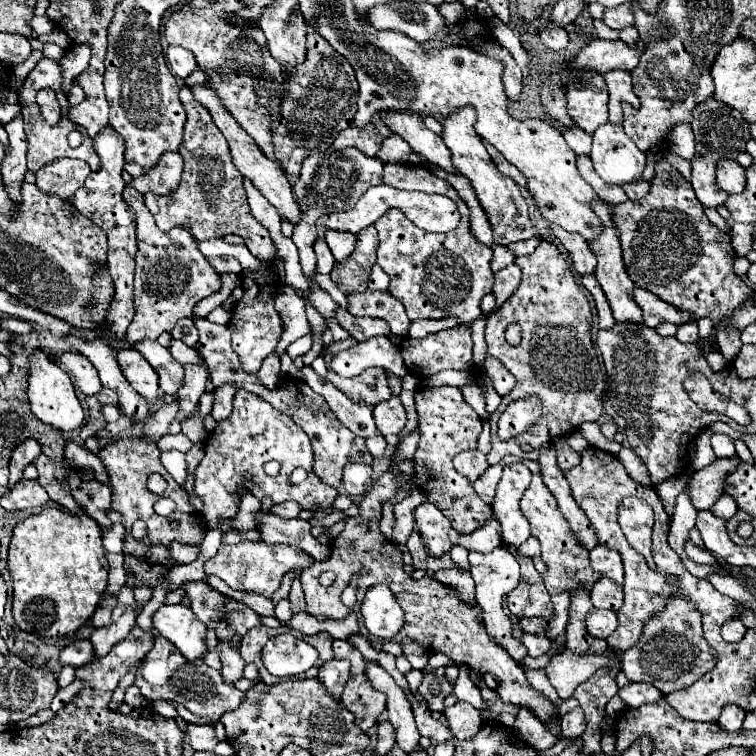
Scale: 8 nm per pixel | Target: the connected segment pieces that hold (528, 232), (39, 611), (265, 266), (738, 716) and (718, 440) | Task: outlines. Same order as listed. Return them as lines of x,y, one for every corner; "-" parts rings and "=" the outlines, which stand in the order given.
463,106
461,110
455,110
455,114
445,116
441,138
447,144
447,148
453,152
455,168
465,178
469,178
471,186
475,188
477,198
479,198
481,206
485,208
485,212
489,216
489,222
493,226
495,244
509,244
509,242
515,242
515,240
531,238
535,232
533,232
533,224
531,224
529,214
527,214
527,200
521,194
519,186
513,180
505,178
497,170
497,166
493,166
493,160
489,158
489,154
485,150
485,144
481,142
479,134
473,128
475,116
477,116
477,110
473,110
473,106
=
45,508
43,512
21,520
13,530
7,566
13,578
13,618
21,630
41,638
67,636
75,632
93,616
99,596
107,588
109,564
101,542
101,528
85,512
69,514
59,508
=
259,260
259,270
243,270
241,274
243,296
231,310
229,330
233,334
233,350
239,354
239,360
247,372
257,372
261,362
275,350
281,334
283,334
283,320
275,310
275,298
281,290
279,276
271,262
=
729,704
729,706
723,708
717,724
719,724
721,730
725,730
725,732
735,732
735,730
741,728
743,718
745,718
745,712
743,712
739,706
731,706
731,704
=
713,434
711,436
711,446
717,458
725,458
725,456
733,456
735,454
735,446
733,440
725,434

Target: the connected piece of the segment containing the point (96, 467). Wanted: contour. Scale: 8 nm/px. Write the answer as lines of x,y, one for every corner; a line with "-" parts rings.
67,440
65,442
65,458
71,462
71,464
77,464
77,466
85,466
85,468
91,468
95,472
95,480
103,482
103,484
109,484
109,476
105,472
105,466
103,462
91,454
85,446
81,446
79,442
75,440

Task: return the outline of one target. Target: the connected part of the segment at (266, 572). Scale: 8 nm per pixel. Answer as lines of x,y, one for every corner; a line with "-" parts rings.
243,540
239,544
221,544
219,552
205,562
207,576
217,576
233,590
257,592
263,596
273,596
279,586
281,578
289,570
303,570
309,566
309,556
299,550
297,546
289,544
265,544
265,542
251,542

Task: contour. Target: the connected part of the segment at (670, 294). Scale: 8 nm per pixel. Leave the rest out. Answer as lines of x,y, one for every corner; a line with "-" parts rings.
659,160
655,164
651,192
637,202
627,200
615,206
613,222
619,230
623,262
631,280
661,300
693,312
695,320
709,316
713,324
719,326
719,352
731,364
743,344
739,332
725,332
721,322
745,302
751,288
733,270
735,250
731,246
731,236
709,222
703,212
703,204
693,194
691,184
665,160

